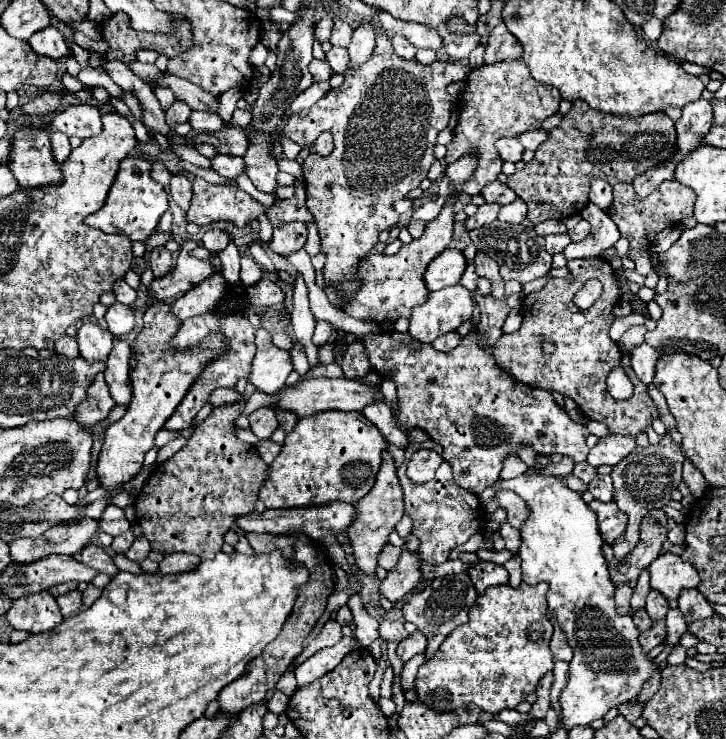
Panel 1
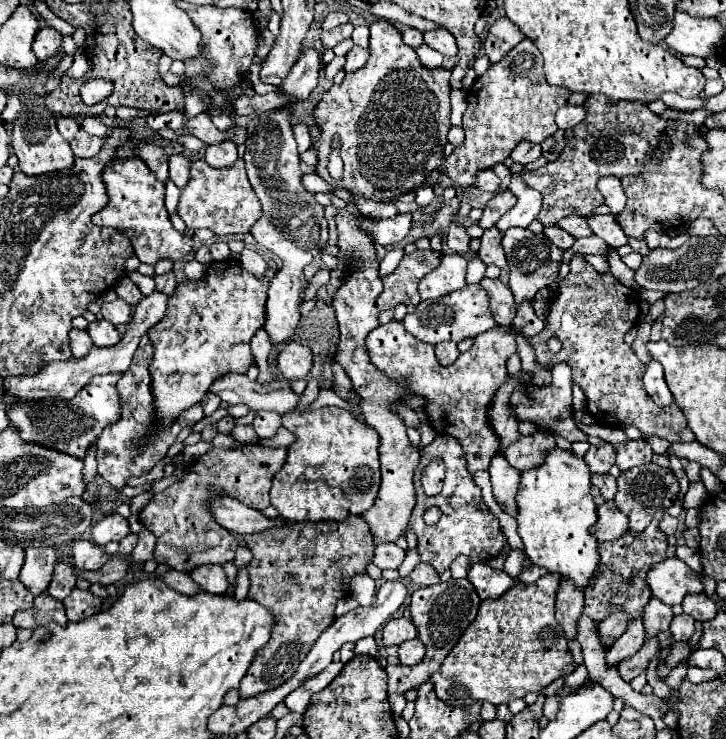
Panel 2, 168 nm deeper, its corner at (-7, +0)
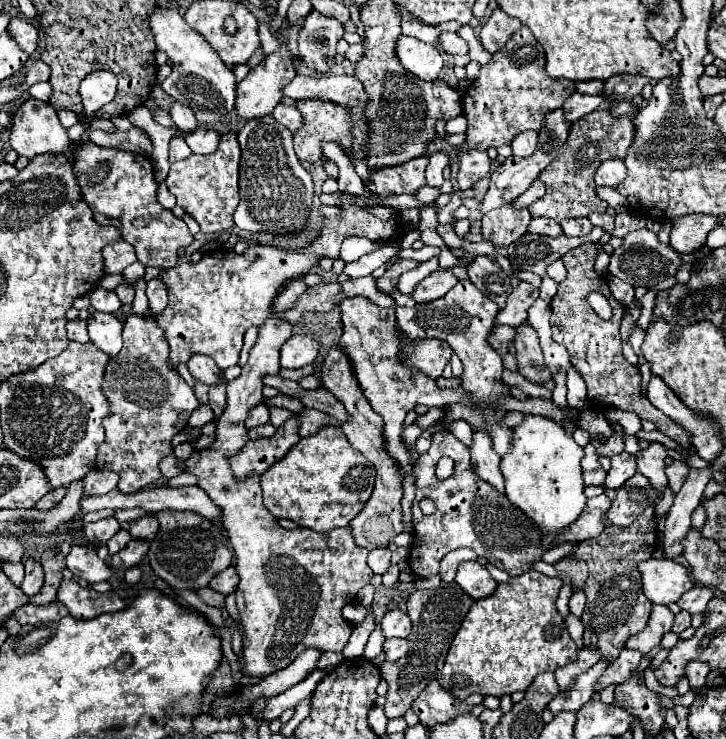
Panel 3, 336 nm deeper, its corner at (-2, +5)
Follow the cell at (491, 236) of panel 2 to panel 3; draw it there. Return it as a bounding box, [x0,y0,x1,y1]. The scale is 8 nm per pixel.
[482,205,532,249]

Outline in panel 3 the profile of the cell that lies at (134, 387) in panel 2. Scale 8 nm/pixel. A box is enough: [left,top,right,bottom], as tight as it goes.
[96,315,198,493]

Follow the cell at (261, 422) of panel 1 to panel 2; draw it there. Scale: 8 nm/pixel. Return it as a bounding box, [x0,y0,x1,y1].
[253,412,281,438]

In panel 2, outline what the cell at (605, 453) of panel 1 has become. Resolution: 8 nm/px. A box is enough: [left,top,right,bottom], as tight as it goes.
[617,440,653,472]

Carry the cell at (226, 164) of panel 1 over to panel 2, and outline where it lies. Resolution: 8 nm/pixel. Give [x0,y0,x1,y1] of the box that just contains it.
[205,140,237,168]

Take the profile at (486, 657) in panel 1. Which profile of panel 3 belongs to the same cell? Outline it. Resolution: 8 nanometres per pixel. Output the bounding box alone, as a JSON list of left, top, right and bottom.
[436,571,576,701]

